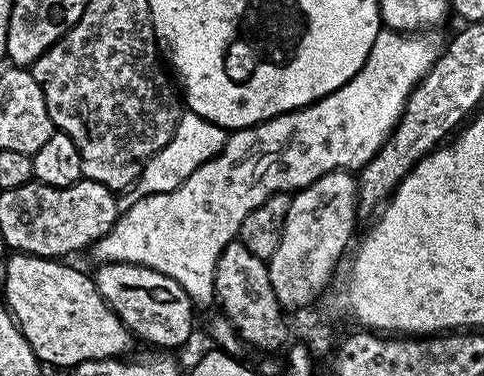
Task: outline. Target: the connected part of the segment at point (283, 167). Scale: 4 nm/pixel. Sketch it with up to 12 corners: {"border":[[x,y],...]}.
{"border":[[381,28],[321,101],[229,132],[90,247],[193,306],[275,193],[359,171],[445,39]]}

